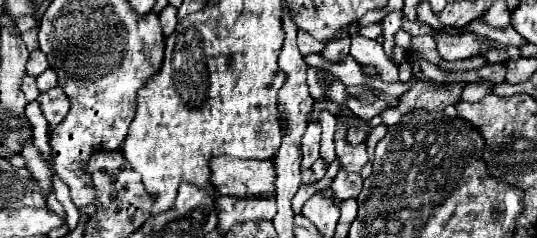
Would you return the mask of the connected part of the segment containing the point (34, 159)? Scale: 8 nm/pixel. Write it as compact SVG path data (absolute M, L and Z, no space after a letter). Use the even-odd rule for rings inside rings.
M32 141L26 143L24 147L28 147L28 149L24 149L24 153L22 153L22 157L24 157L26 163L28 163L28 171L30 171L32 177L40 183L40 187L44 189L44 195L48 197L48 191L52 189L52 171L46 167L40 151L34 149L34 143L32 143Z

